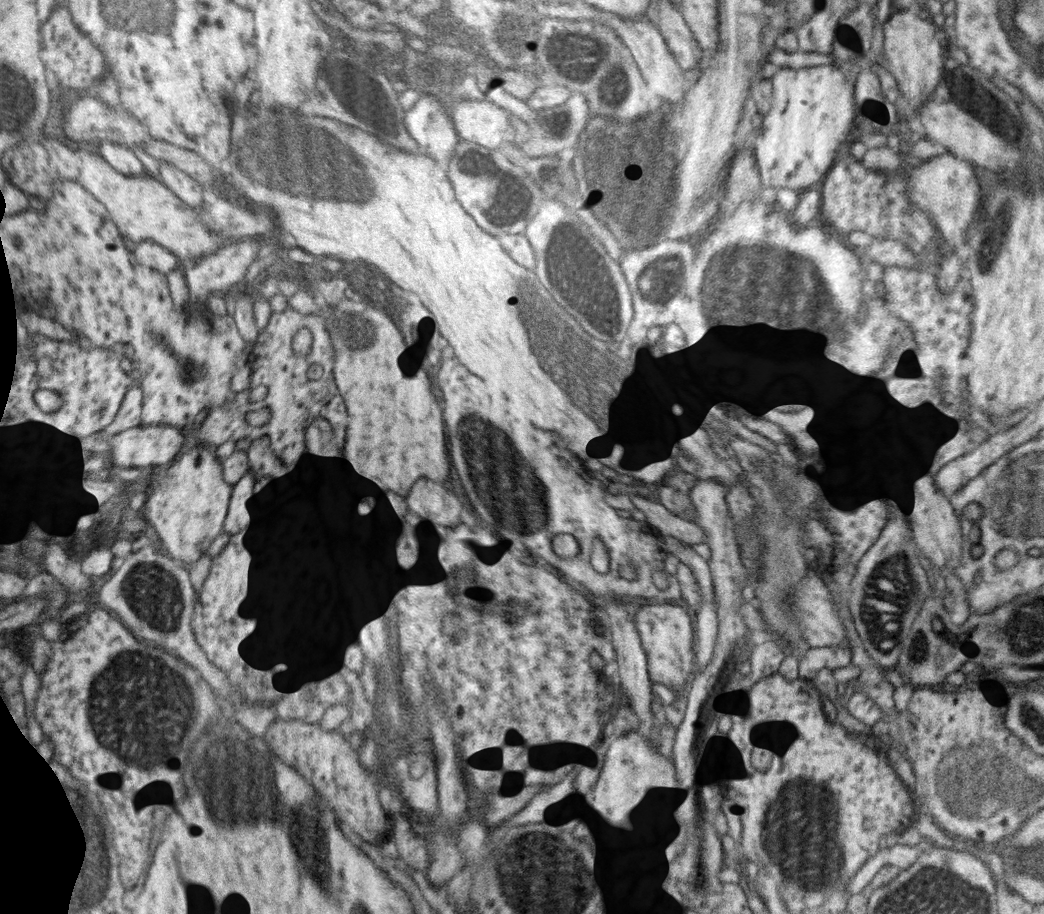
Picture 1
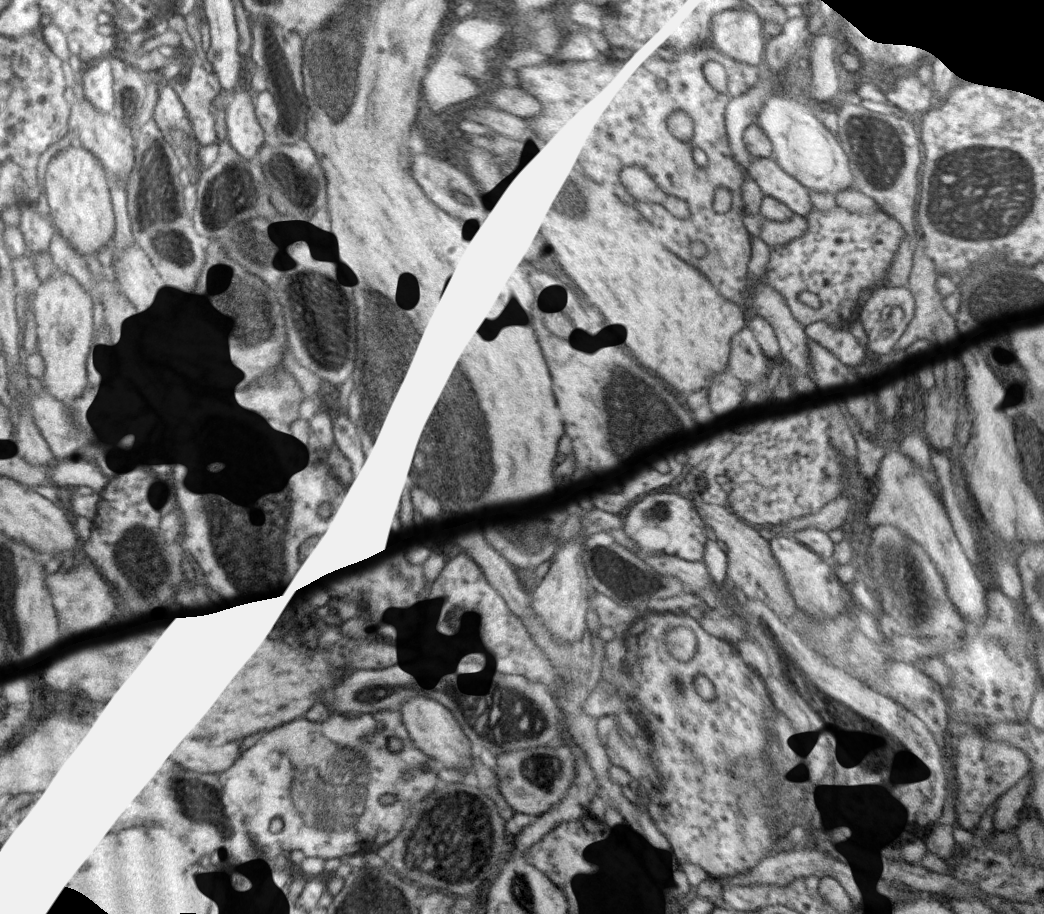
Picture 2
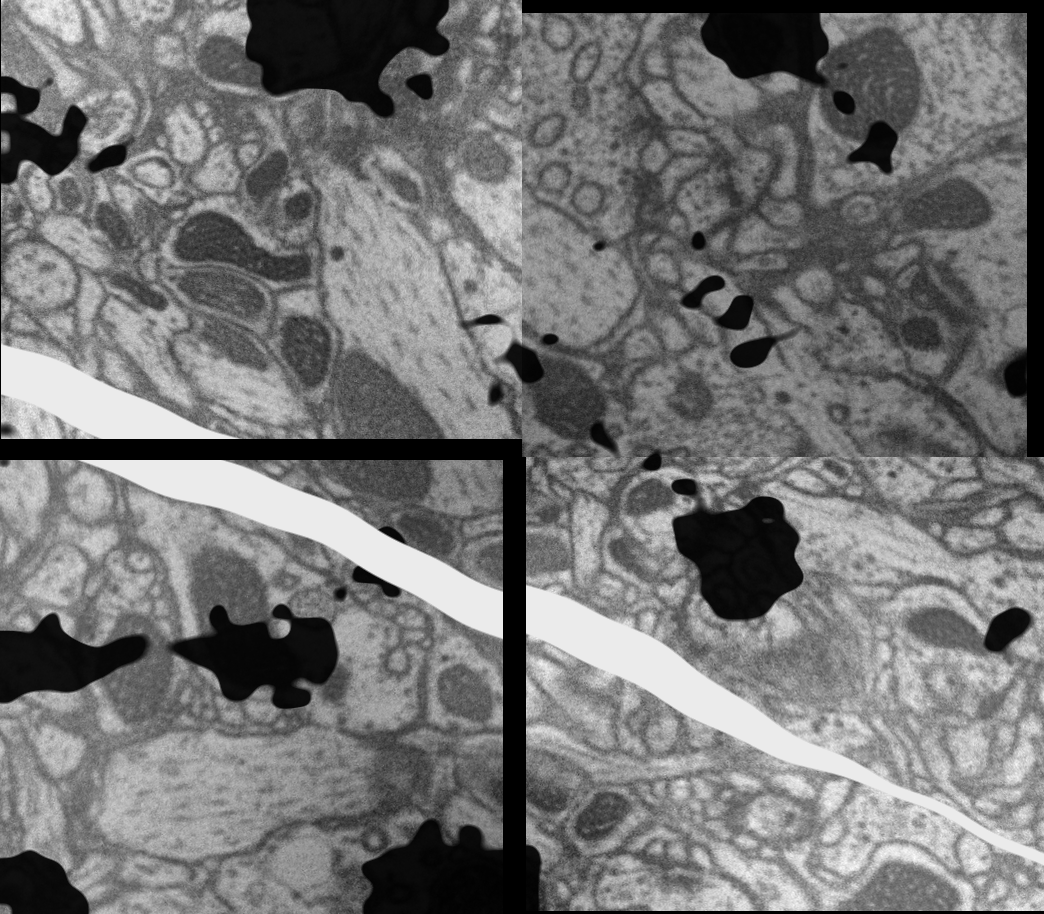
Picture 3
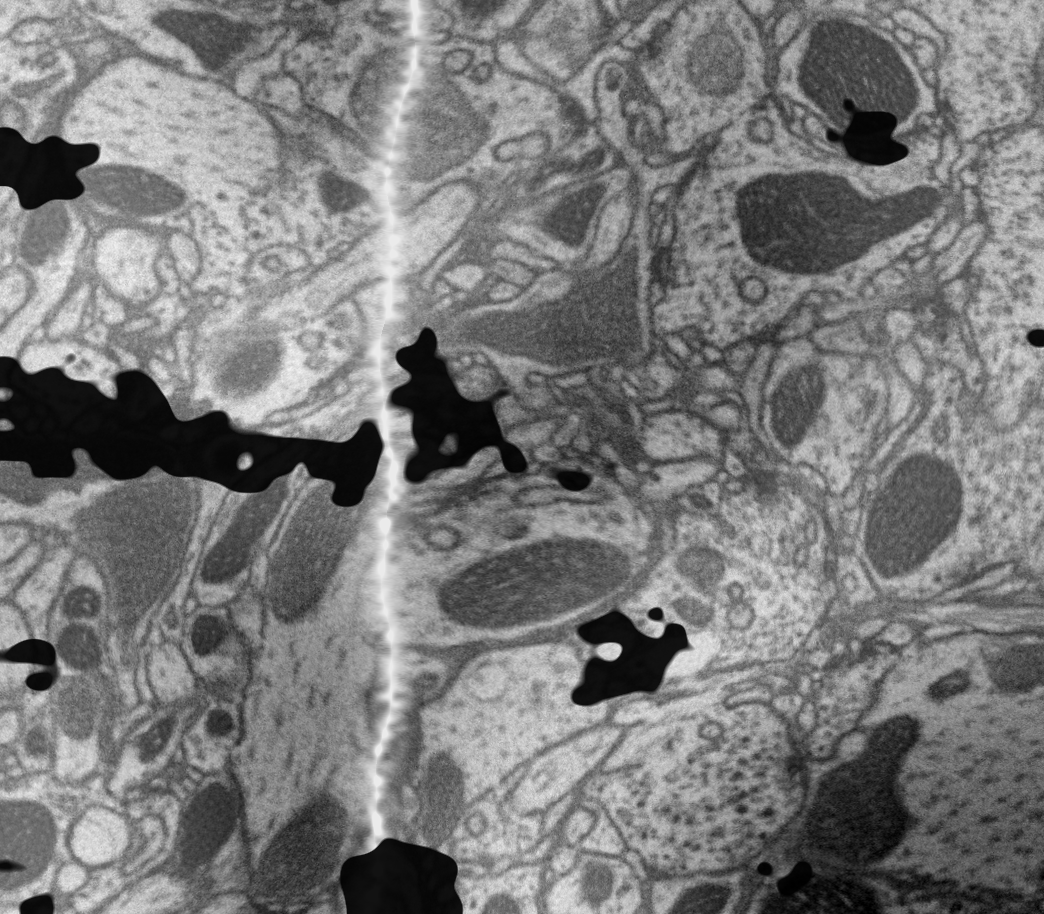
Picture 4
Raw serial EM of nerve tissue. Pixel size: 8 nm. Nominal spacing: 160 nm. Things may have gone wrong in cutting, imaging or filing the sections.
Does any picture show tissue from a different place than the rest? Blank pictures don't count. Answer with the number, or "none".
none

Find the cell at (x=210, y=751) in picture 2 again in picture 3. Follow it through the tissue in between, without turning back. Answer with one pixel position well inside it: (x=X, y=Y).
(x=142, y=869)

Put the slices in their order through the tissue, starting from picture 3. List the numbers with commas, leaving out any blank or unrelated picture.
3, 2, 1, 4

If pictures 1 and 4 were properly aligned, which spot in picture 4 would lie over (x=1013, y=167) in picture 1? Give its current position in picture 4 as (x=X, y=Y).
(x=94, y=172)

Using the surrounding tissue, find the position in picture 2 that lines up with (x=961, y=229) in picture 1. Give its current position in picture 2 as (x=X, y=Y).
(x=109, y=600)

